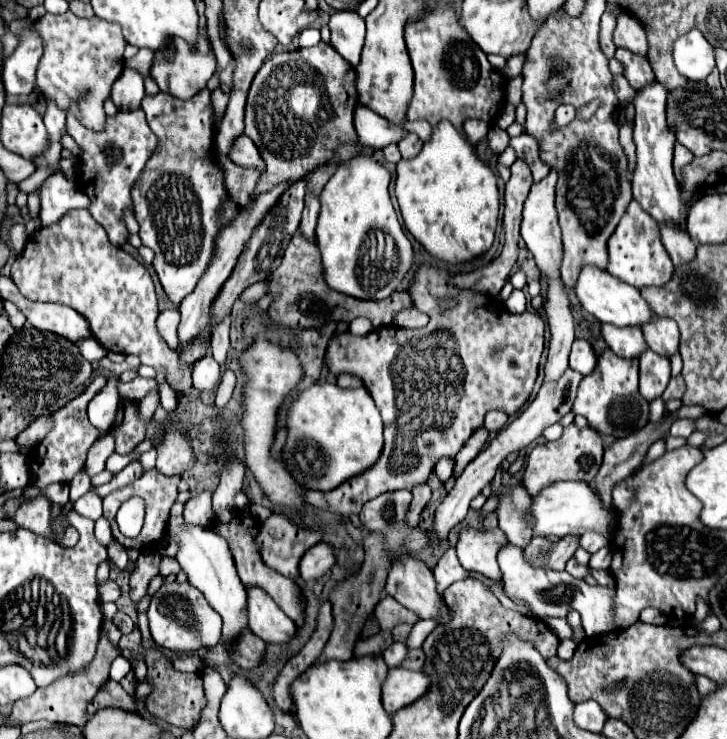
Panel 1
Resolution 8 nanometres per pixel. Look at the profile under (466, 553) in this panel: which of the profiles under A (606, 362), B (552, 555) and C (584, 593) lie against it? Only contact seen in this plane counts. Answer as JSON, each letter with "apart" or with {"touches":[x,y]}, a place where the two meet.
{"A":"apart","B":"apart","C":{"touches":[497,562]}}

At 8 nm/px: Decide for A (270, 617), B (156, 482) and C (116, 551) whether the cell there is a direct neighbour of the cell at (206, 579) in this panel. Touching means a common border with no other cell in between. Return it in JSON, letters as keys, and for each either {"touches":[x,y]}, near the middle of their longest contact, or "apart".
{"A":{"touches":[245,605]},"B":{"touches":[166,525]},"C":"apart"}

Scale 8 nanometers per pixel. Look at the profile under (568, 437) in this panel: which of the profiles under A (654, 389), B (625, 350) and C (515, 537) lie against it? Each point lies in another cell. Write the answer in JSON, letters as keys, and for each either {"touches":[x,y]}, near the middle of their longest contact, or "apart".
{"A":"apart","B":"apart","C":{"touches":[525,488]}}

